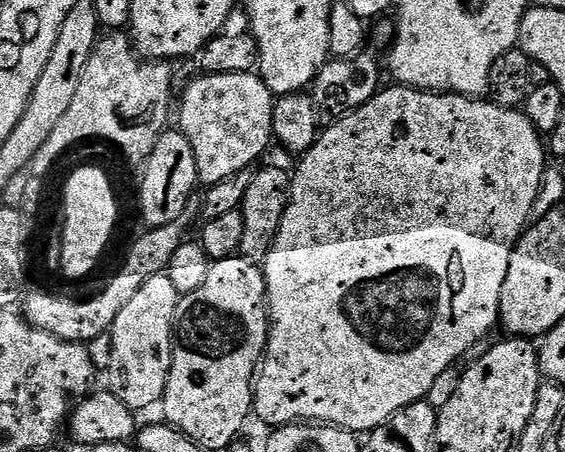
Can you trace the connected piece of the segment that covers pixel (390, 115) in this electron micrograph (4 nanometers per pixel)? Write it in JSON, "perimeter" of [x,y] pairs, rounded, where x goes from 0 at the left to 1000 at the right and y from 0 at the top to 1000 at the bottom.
{"perimeter":[[[690,188],[690,190],[692,190],[692,192],[685,192],[685,190],[680,190],[680,192],[678,192],[678,195],[676,195],[676,199],[673,199],[673,204],[671,204],[671,208],[669,208],[669,210],[662,210],[662,212],[660,212],[660,215],[658,215],[658,217],[657,217],[657,219],[655,219],[655,221],[653,221],[653,223],[651,223],[651,228],[648,228],[648,230],[646,230],[646,232],[639,232],[639,235],[637,235],[637,237],[634,237],[634,241],[632,241],[632,243],[630,243],[630,246],[618,246],[618,248],[614,248],[614,252],[612,252],[612,254],[609,254],[609,257],[607,257],[607,261],[605,261],[605,263],[596,263],[596,265],[591,265],[591,270],[588,270],[588,272],[586,272],[586,274],[584,274],[584,279],[581,279],[581,281],[586,281],[586,279],[588,279],[588,281],[586,281],[586,283],[582,283],[582,285],[581,285],[581,290],[579,290],[579,283],[577,283],[577,288],[573,288],[573,290],[572,290],[572,292],[570,292],[570,296],[566,296],[566,301],[565,301],[565,305],[563,305],[563,308],[559,308],[559,310],[558,310],[558,321],[556,321],[556,323],[554,323],[554,325],[549,325],[549,330],[545,330],[545,332],[543,332],[543,336],[540,336],[540,341],[538,341],[538,343],[536,343],[536,345],[535,345],[535,350],[531,350],[531,352],[529,352],[529,354],[527,354],[527,361],[529,361],[529,358],[531,358],[531,361],[529,361],[529,372],[526,372],[526,374],[524,374],[524,378],[519,378],[519,394],[517,394],[517,400],[515,400],[515,429],[513,429],[513,434],[512,434],[512,438],[510,438],[510,445],[508,445],[508,460],[506,460],[506,462],[504,462],[504,471],[503,471],[503,473],[501,473],[501,478],[499,478],[499,480],[497,480],[497,498],[496,498],[496,500],[494,500],[494,511],[492,511],[492,513],[490,513],[490,515],[488,515],[488,518],[487,518],[487,524],[485,524],[485,529],[481,529],[481,533],[480,533],[480,542],[478,542],[478,546],[474,546],[474,549],[473,549],[473,553],[471,553],[471,558],[469,558],[469,571],[467,571],[467,573],[465,573],[465,575],[464,575],[464,582],[462,582],[462,588],[464,588],[464,595],[465,595],[465,611],[467,611],[467,613],[469,613],[469,631],[471,631],[471,633],[473,633],[473,684],[474,684],[474,690],[476,690],[476,730],[474,730],[474,737],[473,737],[473,772],[471,772],[471,777],[467,777],[467,779],[465,779],[465,792],[464,792],[464,796],[462,796],[462,819],[460,819],[460,821],[458,821],[458,823],[457,823],[457,830],[455,830],[455,836],[453,836],[453,841],[451,841],[451,845],[450,845],[450,850],[448,850],[448,918],[450,918],[450,925],[451,925],[451,927],[453,927],[453,929],[455,929],[455,927],[457,927],[457,925],[458,925],[458,927],[460,927],[460,931],[462,931],[462,934],[465,934],[465,936],[474,936],[474,940],[476,940],[476,942],[474,942],[474,947],[480,947],[480,949],[492,949],[492,947],[496,947],[496,945],[506,945],[506,942],[508,942],[508,938],[512,938],[512,936],[527,936],[527,934],[531,934],[531,931],[556,931],[556,934],[561,934],[561,936],[568,936],[568,938],[573,938],[573,940],[584,940],[584,942],[588,942],[588,945],[607,945],[607,947],[609,947],[609,949],[611,949],[611,951],[612,951],[612,954],[627,954],[627,956],[630,956],[630,958],[641,958],[641,954],[646,954],[646,956],[644,956],[644,958],[657,958],[657,956],[660,956],[660,951],[664,951],[664,949],[665,949],[665,947],[676,947],[676,945],[678,945],[678,942],[680,942],[680,940],[683,940],[683,938],[687,938],[687,936],[688,936],[688,934],[690,934],[690,929],[692,929],[692,927],[694,927],[694,925],[696,925],[696,923],[697,923],[697,918],[699,918],[699,916],[701,916],[701,914],[704,914],[704,912],[706,912],[706,909],[710,909],[710,907],[713,907],[713,905],[717,905],[717,903],[719,903],[719,900],[720,900],[720,898],[727,898],[727,896],[731,896],[731,894],[733,894],[733,892],[735,892],[735,889],[738,889],[738,887],[742,887],[742,885],[754,885],[754,883],[756,883],[756,881],[758,881],[758,876],[761,876],[761,874],[763,874],[763,872],[759,872],[759,869],[761,869],[761,865],[763,865],[763,863],[766,863],[766,865],[770,865],[770,863],[772,863],[772,856],[773,856],[773,850],[775,850],[775,847],[777,847],[777,836],[779,836],[779,834],[781,834],[781,825],[788,825],[788,823],[789,823],[789,821],[795,821],[795,819],[800,819],[800,814],[804,814],[804,812],[805,812],[805,810],[807,810],[807,808],[805,808],[805,805],[804,805],[804,803],[805,803],[805,801],[809,801],[809,799],[811,799],[811,794],[812,794],[812,792],[816,792],[816,790],[818,790],[818,785],[819,785],[819,783],[823,783],[823,781],[825,781],[825,777],[827,777],[827,774],[830,774],[830,772],[832,772],[832,768],[834,768],[834,765],[837,765],[837,763],[839,763],[839,759],[841,759],[841,757],[844,757],[844,754],[846,754],[846,750],[855,750],[855,748],[858,748],[858,746],[860,746],[860,741],[862,741],[862,739],[865,739],[865,737],[867,737],[867,732],[869,732],[869,730],[873,730],[873,728],[874,728],[874,723],[880,723],[880,717],[881,717],[881,715],[883,715],[883,677],[885,677],[885,675],[887,675],[887,639],[888,639],[888,637],[890,637],[890,633],[892,633],[892,631],[894,631],[894,613],[896,613],[896,611],[897,611],[897,606],[899,606],[899,604],[901,604],[901,577],[903,577],[903,575],[904,575],[904,564],[906,564],[906,562],[908,562],[908,560],[910,560],[910,555],[912,555],[912,540],[913,540],[913,538],[917,538],[917,535],[919,535],[919,522],[920,522],[920,520],[924,520],[924,518],[926,518],[926,513],[927,513],[927,509],[929,509],[929,504],[931,504],[931,502],[933,502],[933,500],[935,500],[935,493],[936,493],[936,487],[938,487],[938,485],[940,485],[940,482],[942,482],[942,476],[940,476],[940,465],[943,465],[943,462],[945,462],[945,465],[949,465],[949,458],[950,458],[950,451],[952,451],[952,447],[954,447],[954,425],[956,425],[956,423],[959,423],[959,418],[961,418],[961,389],[963,389],[963,387],[966,387],[966,385],[968,385],[968,381],[970,381],[970,376],[972,376],[972,363],[968,363],[968,352],[970,352],[970,354],[972,354],[972,334],[970,334],[970,327],[968,327],[968,325],[966,325],[966,323],[965,323],[965,308],[963,308],[963,301],[961,301],[961,299],[959,299],[959,296],[958,296],[958,292],[954,292],[954,290],[952,290],[952,288],[950,288],[950,285],[949,285],[949,281],[945,281],[945,279],[943,279],[943,274],[942,274],[942,272],[940,272],[940,270],[936,270],[936,268],[935,268],[935,263],[933,263],[933,257],[931,257],[931,252],[927,252],[927,248],[926,248],[926,246],[924,246],[924,243],[919,243],[919,241],[913,241],[913,239],[910,239],[910,237],[888,237],[888,235],[887,235],[887,232],[885,232],[885,228],[880,228],[880,226],[874,226],[874,223],[864,223],[864,221],[862,221],[862,219],[860,219],[860,217],[855,217],[855,215],[835,215],[835,212],[832,212],[832,210],[802,210],[802,208],[796,208],[796,206],[779,206],[779,204],[773,204],[773,201],[742,201],[742,199],[738,199],[738,195],[736,195],[736,192],[717,192],[717,190],[712,190],[712,188]]]}

